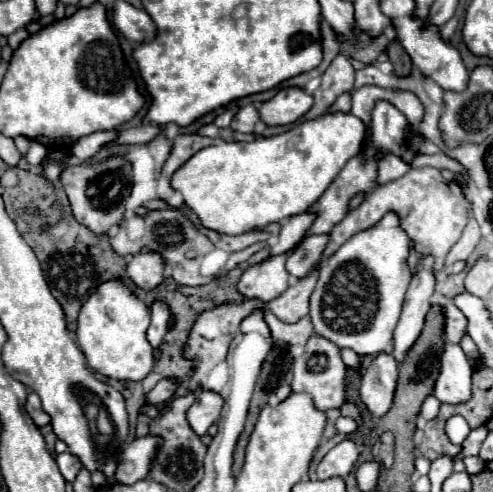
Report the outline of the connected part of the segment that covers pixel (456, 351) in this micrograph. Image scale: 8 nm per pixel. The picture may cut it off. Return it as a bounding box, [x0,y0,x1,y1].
[434,343,472,403]

